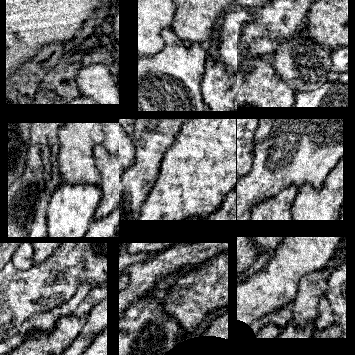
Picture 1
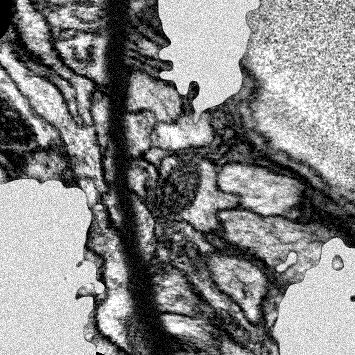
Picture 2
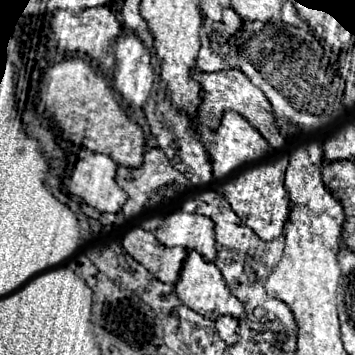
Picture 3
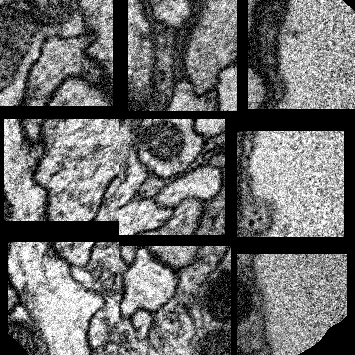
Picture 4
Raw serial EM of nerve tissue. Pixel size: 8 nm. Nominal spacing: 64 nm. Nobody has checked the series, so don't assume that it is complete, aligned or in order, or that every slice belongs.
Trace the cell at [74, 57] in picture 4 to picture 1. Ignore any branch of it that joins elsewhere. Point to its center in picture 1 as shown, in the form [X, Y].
[255, 85]

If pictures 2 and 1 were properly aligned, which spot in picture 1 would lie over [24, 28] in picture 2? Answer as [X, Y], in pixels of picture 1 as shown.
[37, 339]

